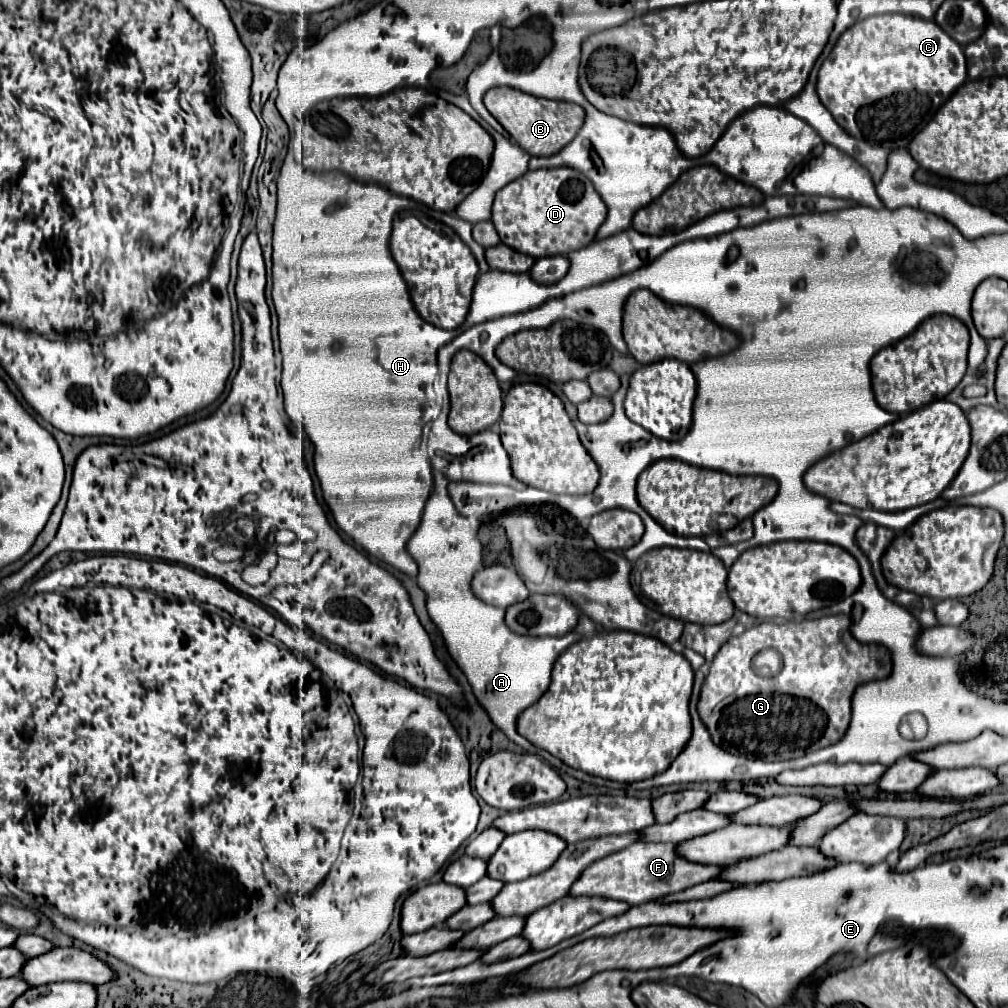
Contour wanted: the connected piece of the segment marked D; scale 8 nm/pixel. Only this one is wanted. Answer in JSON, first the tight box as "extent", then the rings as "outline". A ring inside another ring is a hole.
{"extent":[493,167,607,257],"outline":[[[551,167],[527,171],[497,191],[493,201],[493,225],[501,243],[525,255],[549,257],[567,255],[589,245],[607,217],[607,207],[593,183],[577,169]]]}

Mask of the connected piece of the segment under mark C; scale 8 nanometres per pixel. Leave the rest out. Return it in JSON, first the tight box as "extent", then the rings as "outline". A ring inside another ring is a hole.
{"extent":[817,13,965,149],"outline":[[[893,13],[863,19],[839,37],[819,69],[817,95],[835,121],[855,139],[905,149],[965,81],[965,53],[955,39],[935,21]]]}

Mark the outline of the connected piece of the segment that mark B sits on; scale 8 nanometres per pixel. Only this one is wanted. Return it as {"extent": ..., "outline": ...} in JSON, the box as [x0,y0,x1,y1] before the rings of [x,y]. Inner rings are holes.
{"extent":[483,87,585,157],"outline":[[[493,87],[485,93],[483,101],[487,111],[503,125],[503,129],[519,143],[519,147],[529,155],[539,157],[549,157],[573,141],[585,119],[585,111],[577,103],[541,99],[513,87]]]}

